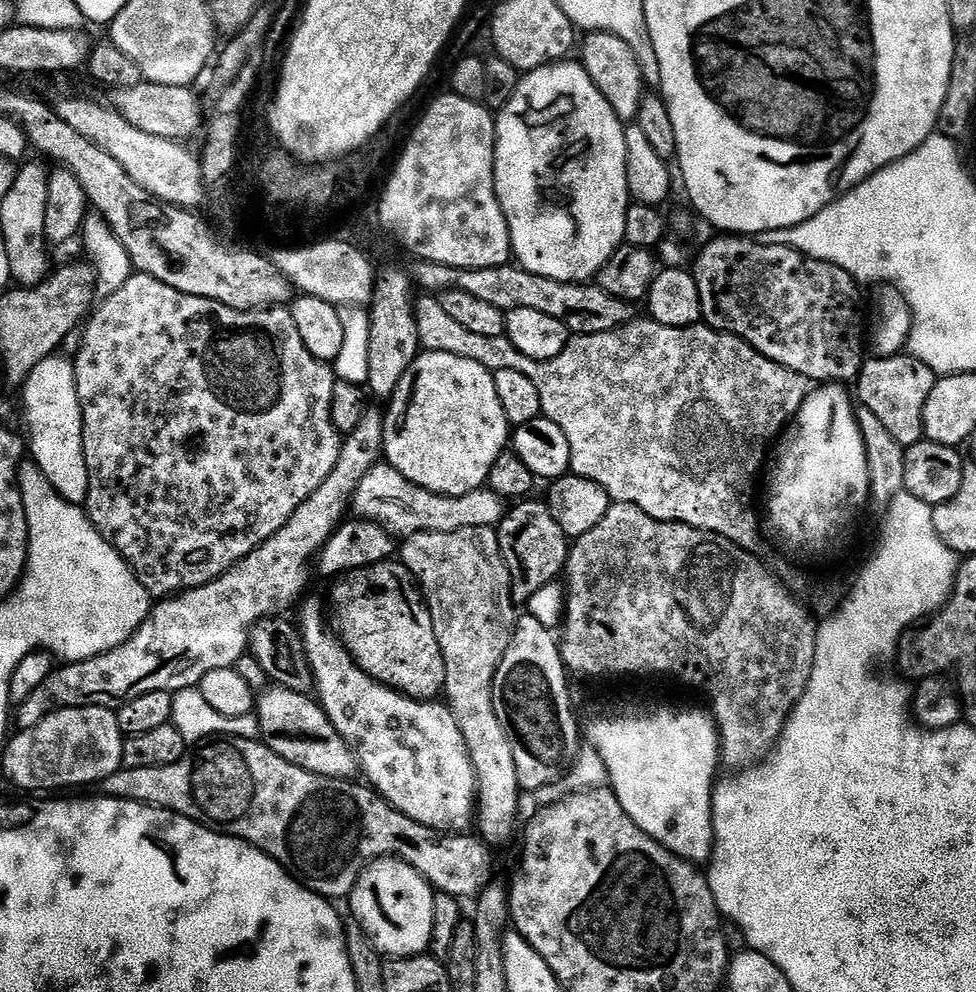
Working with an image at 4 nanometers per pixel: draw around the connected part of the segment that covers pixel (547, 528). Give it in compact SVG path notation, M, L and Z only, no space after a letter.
M524 498L507 509L500 517L496 528L496 537L500 547L500 556L504 559L504 567L508 569L513 585L541 583L544 571L554 564L559 565L568 555L569 537L564 527L556 521L556 516L548 509L543 499Z

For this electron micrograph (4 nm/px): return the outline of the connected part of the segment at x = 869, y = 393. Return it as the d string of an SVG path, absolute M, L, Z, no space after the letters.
M880 354L875 358L877 360L868 360L861 366L856 392L876 424L888 430L892 436L904 438L907 432L915 428L917 431L921 427L924 403L934 383L934 372L911 354Z

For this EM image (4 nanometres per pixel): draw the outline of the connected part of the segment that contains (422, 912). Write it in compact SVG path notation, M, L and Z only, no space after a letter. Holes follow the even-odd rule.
M370 862L365 863L359 869L358 875L351 885L352 908L350 908L350 912L360 923L365 937L369 941L378 940L378 942L370 942L371 947L377 953L388 950L388 958L421 955L422 946L430 946L432 943L433 889L410 865L404 863L402 866L388 866L388 870L386 870L388 876L384 876L384 894L382 894L382 908L380 908L374 894L366 898L360 892L361 876L366 876L366 870L370 870ZM412 948L414 948L413 952Z

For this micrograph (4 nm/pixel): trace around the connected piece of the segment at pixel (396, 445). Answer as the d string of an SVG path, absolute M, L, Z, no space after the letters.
M421 351L386 408L382 453L394 470L440 495L464 495L487 481L496 439L509 422L498 402L492 372L482 362L449 352Z

